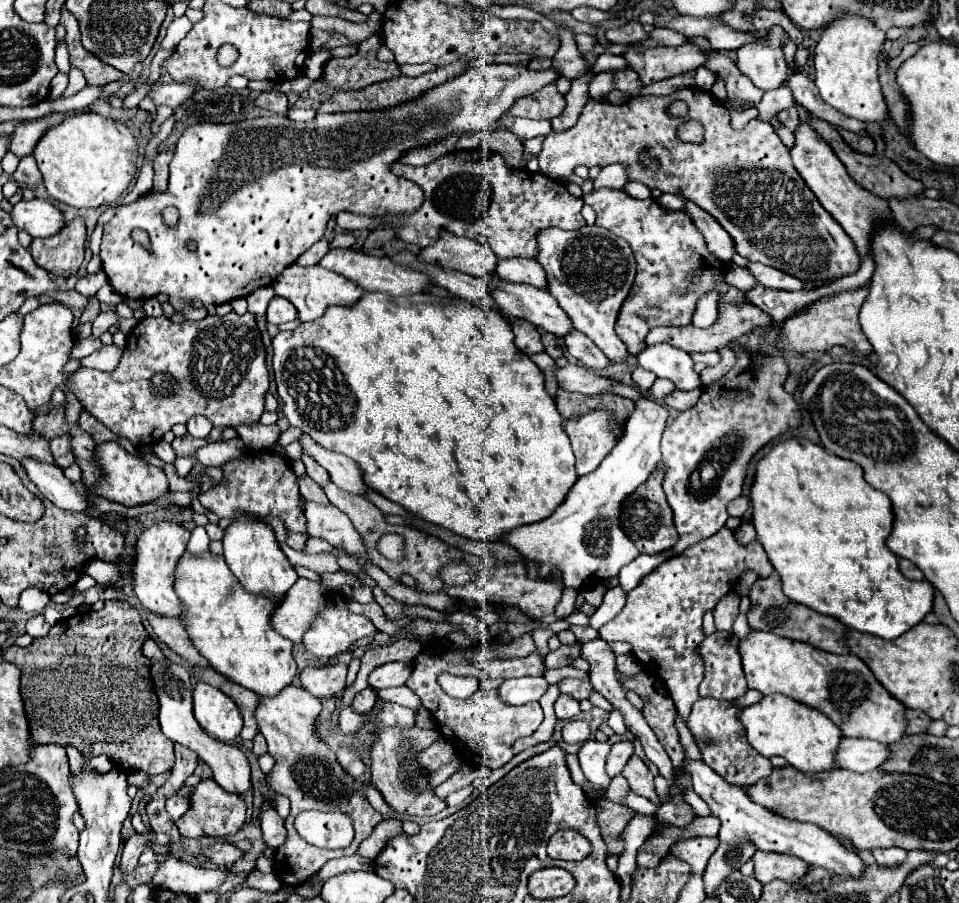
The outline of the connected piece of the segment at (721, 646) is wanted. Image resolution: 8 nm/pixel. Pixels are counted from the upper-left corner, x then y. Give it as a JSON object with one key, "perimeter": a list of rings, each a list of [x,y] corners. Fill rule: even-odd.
{"perimeter":[[[715,631],[701,643],[705,677],[699,685],[701,697],[719,701],[737,699],[747,691],[747,679],[739,655],[739,639],[725,631]]]}

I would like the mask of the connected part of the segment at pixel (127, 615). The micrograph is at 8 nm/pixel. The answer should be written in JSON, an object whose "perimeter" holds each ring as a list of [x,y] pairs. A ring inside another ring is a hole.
{"perimeter":[[[109,599],[101,611],[77,613],[29,647],[11,645],[3,659],[21,669],[21,697],[33,743],[73,745],[85,757],[105,755],[119,771],[165,773],[175,763],[173,741],[161,733],[149,667],[141,653],[147,631],[135,607]]]}

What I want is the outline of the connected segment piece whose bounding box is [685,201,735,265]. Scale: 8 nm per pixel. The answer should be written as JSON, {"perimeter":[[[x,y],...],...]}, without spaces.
{"perimeter":[[[691,201],[685,203],[685,211],[689,215],[693,215],[693,223],[703,233],[709,251],[713,251],[713,255],[717,255],[723,263],[729,265],[735,255],[735,243],[733,243],[731,235],[721,227],[721,223],[713,215],[705,213],[701,207],[693,205]]]}

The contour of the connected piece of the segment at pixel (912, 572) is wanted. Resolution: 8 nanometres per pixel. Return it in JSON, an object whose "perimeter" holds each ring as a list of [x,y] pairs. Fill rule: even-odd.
{"perimeter":[[[901,559],[901,561],[899,561],[899,569],[901,569],[901,573],[903,573],[905,577],[909,577],[909,579],[913,579],[913,581],[923,581],[923,579],[925,579],[923,573],[921,573],[921,569],[919,569],[917,565],[913,565],[909,559]]]}

